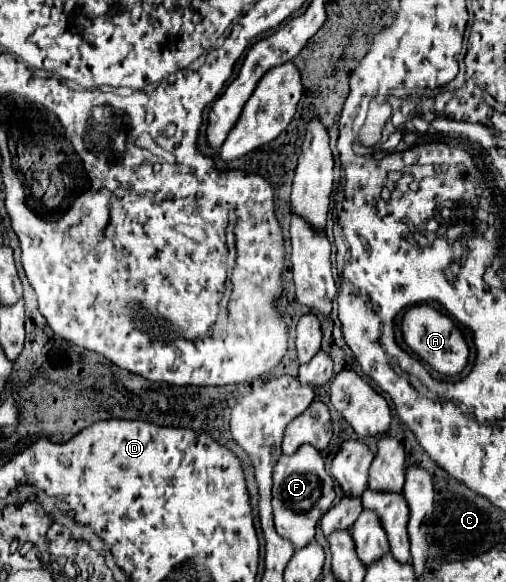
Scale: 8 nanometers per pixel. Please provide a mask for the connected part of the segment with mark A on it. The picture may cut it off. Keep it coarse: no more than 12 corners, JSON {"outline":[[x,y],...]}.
{"outline":[[429,305],[403,315],[405,343],[437,373],[467,367],[457,323]]}

